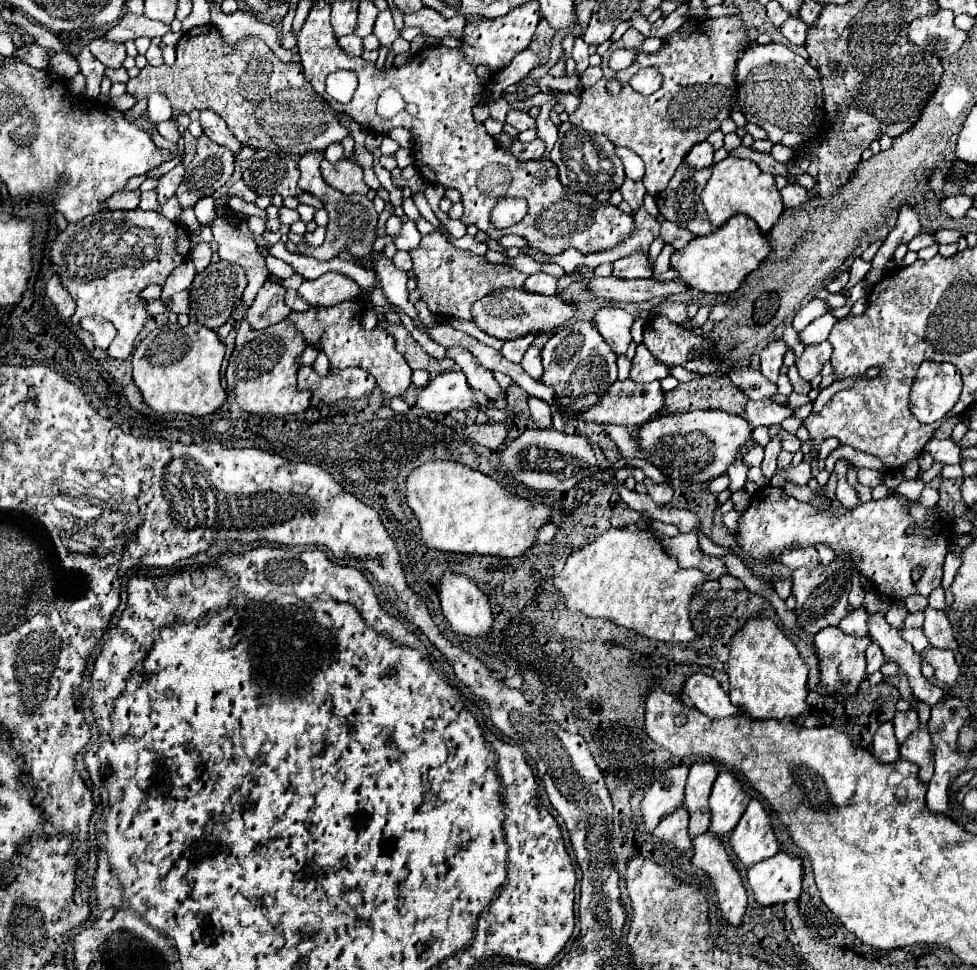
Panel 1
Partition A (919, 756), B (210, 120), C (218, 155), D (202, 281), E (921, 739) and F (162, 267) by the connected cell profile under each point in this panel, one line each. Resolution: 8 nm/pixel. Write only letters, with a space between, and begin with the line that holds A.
A E
B
C
D
F

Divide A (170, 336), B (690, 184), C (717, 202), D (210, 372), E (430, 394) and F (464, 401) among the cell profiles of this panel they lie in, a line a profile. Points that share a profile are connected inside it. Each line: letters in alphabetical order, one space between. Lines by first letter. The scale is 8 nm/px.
A D
B
C
E F

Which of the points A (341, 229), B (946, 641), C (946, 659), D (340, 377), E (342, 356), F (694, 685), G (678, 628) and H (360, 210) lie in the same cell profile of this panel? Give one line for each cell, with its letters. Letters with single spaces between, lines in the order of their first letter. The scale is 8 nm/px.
A H
B
C
D
E
F
G

